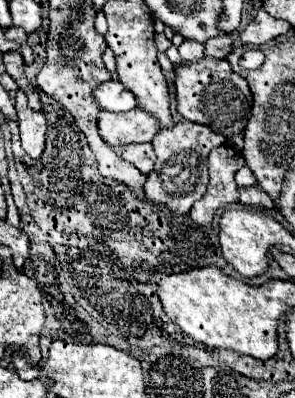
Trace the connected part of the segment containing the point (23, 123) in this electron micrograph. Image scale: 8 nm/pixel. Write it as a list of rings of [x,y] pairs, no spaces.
[[[22,90],[16,92],[16,112],[18,112],[18,128],[22,148],[30,158],[40,158],[44,152],[44,136],[46,136],[46,116],[44,112],[34,112],[26,106],[26,94]]]

